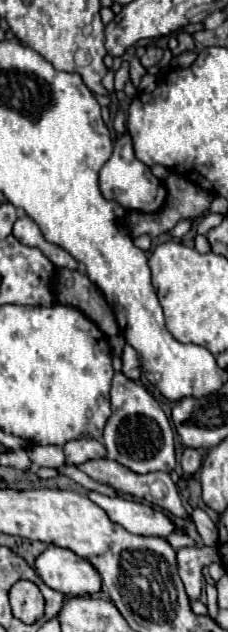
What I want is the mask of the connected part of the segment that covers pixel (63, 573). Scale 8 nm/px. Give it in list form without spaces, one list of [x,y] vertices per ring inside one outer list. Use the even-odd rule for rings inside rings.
[[[47,546],[35,558],[35,572],[49,588],[65,596],[93,594],[101,588],[97,570],[87,560],[59,546]]]

